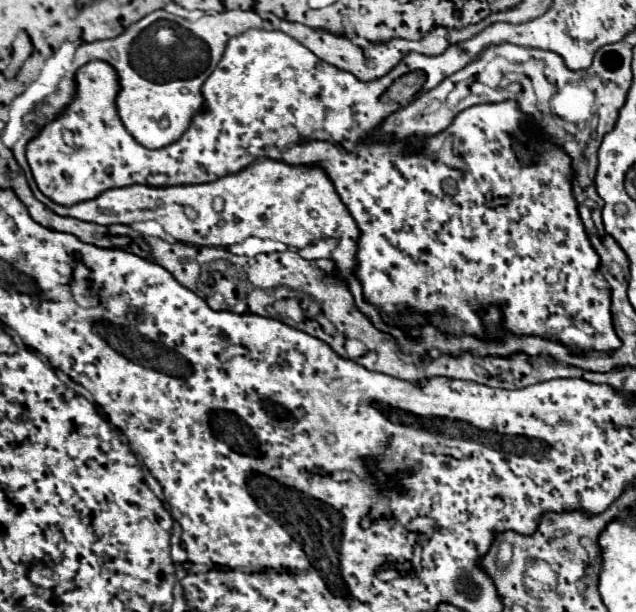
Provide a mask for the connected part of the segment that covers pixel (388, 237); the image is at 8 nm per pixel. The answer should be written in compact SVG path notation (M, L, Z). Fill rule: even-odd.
M248 29L246 33L242 35L236 35L228 41L226 45L226 51L224 51L224 57L220 61L220 65L216 67L216 71L206 79L206 83L202 85L202 95L204 95L204 109L198 111L188 127L188 131L172 145L168 145L166 149L158 149L158 151L150 151L146 147L142 147L140 143L136 143L136 139L126 131L124 123L120 121L118 117L118 111L116 111L116 97L120 93L120 79L118 79L118 73L116 69L106 63L106 61L90 61L86 63L84 67L80 67L76 71L76 95L72 99L72 103L62 111L60 117L56 117L54 121L50 121L48 125L42 127L42 131L30 139L28 143L28 149L26 149L26 157L28 157L28 163L30 163L30 169L32 169L32 175L40 187L40 191L44 195L48 195L52 201L60 203L60 205L72 205L72 203L80 203L84 199L94 199L96 195L100 195L102 191L106 189L112 189L112 187L124 187L124 185L134 185L134 183L146 183L146 177L150 173L164 173L168 175L168 185L186 185L186 183L208 183L208 181L216 181L224 175L230 175L230 173L238 173L240 169L248 167L256 157L270 157L270 159L286 159L288 163L320 163L320 159L324 159L324 163L320 163L320 167L326 169L328 177L332 179L342 203L348 207L348 211L352 213L352 217L356 219L358 227L360 227L360 243L358 243L358 255L356 259L360 259L360 271L358 277L362 281L362 287L364 287L364 295L370 303L376 303L382 307L384 315L388 321L394 321L394 323L402 323L402 325L412 325L412 327L418 327L422 323L432 323L436 327L440 327L442 331L448 331L448 333L454 333L454 335L478 335L478 337L484 337L484 327L482 327L482 321L480 321L480 315L478 311L482 311L484 307L492 305L492 303L498 303L502 305L502 311L504 311L504 327L510 331L510 333L516 333L516 335L526 335L526 333L536 333L536 335L542 335L544 333L544 325L546 321L550 319L550 315L560 315L560 313L566 313L570 319L576 319L576 321L586 321L588 323L588 329L582 331L578 329L576 325L568 325L564 327L562 331L558 331L554 335L554 339L558 341L564 341L566 345L574 347L576 351L586 351L586 349L602 349L602 351L608 351L608 349L618 349L620 347L620 339L616 337L614 333L614 327L612 327L612 313L610 313L610 293L604 291L604 289L596 289L594 287L594 273L600 265L600 257L598 253L594 251L594 247L590 245L588 241L588 235L586 235L586 229L578 217L578 211L576 211L576 199L572 197L572 189L570 189L570 181L572 181L572 167L570 167L570 159L568 155L564 155L562 151L548 151L548 155L540 155L540 153L530 153L530 165L528 163L522 163L518 159L518 153L514 151L514 141L516 141L516 135L518 133L518 113L502 113L502 103L496 103L496 105L478 105L478 107L470 107L466 111L462 111L456 121L446 129L442 131L436 139L426 139L424 141L424 151L420 155L406 155L406 145L404 143L376 143L376 145L360 145L360 137L368 135L368 131L372 131L376 127L376 123L380 123L380 119L384 119L384 115L388 115L390 111L394 111L394 107L398 107L398 103L384 103L382 101L382 95L392 87L392 83L396 79L400 79L402 75L410 73L410 71L422 71L426 75L426 81L422 85L422 89L434 89L438 87L444 79L456 71L460 71L462 67L466 67L470 61L476 59L480 51L480 33L474 35L472 39L466 39L466 41L460 41L460 43L454 43L450 45L442 55L422 55L422 53L408 53L408 57L404 57L390 73L386 73L384 77L380 79L374 79L374 81L358 81L352 73L346 73L346 71L340 71L336 69L334 65L328 65L324 63L322 59L318 59L312 51L308 51L304 45L296 43L296 39L284 35L282 31L264 31L264 29ZM440 137L452 137L454 145L454 153L460 153L464 165L466 165L466 171L458 171L454 167L450 167L448 163L442 161L442 157L438 157L440 153ZM446 179L452 179L456 183L456 193L454 195L448 195L444 191L444 181Z

